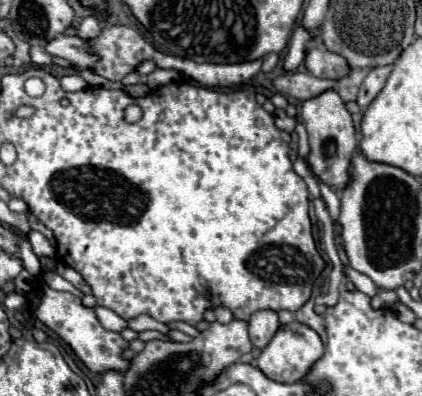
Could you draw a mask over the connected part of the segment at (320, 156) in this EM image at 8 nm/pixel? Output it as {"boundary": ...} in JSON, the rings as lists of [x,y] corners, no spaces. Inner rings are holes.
{"boundary":[[[326,90],[310,100],[302,102],[302,122],[308,130],[308,142],[310,142],[310,156],[308,166],[314,170],[314,174],[324,180],[332,190],[342,190],[348,182],[348,166],[350,158],[358,148],[356,132],[352,116],[340,98],[336,90]]]}

